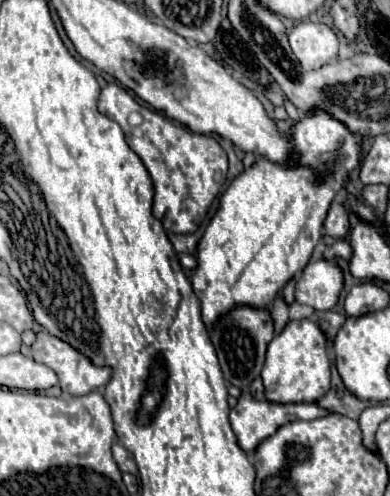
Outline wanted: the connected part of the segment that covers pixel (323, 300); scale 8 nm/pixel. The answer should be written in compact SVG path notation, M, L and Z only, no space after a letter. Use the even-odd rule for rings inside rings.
M325 258L313 260L297 278L295 298L315 310L331 310L343 290L341 268Z

